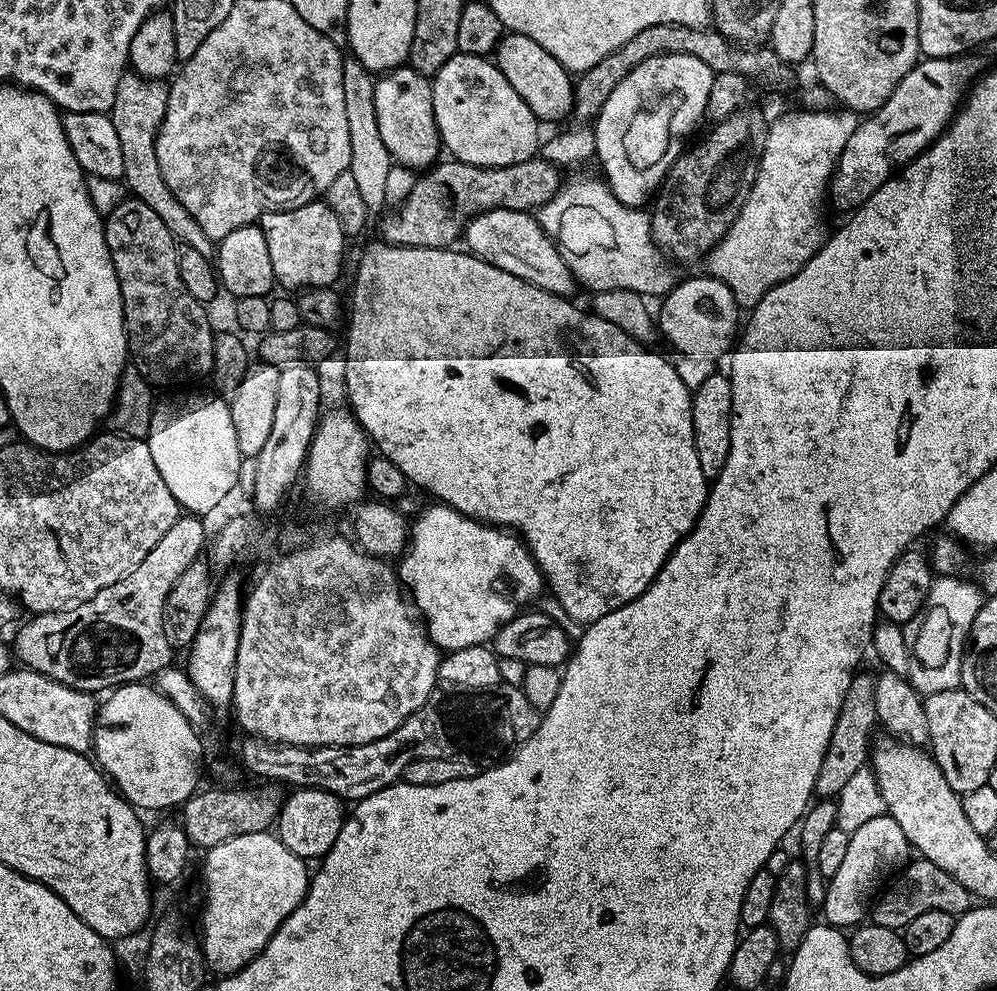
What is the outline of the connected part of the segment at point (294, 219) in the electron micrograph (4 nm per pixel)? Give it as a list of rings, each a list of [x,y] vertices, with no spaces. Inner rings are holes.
[[[317,198],[310,204],[297,204],[283,210],[268,210],[260,217],[260,229],[266,234],[270,250],[270,266],[274,266],[276,284],[281,289],[331,288],[340,276],[344,264],[346,237],[334,210]]]

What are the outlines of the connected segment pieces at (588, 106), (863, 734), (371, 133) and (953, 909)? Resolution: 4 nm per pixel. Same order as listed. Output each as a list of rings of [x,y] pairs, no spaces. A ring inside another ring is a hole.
[[[659,24],[653,28],[642,30],[642,34],[634,34],[634,38],[630,38],[630,42],[622,42],[622,46],[618,46],[618,50],[606,54],[606,58],[602,58],[602,62],[594,62],[594,66],[590,66],[590,70],[579,75],[573,87],[575,94],[573,119],[577,119],[576,122],[580,124],[595,121],[596,117],[600,115],[602,106],[606,106],[606,98],[610,98],[614,86],[618,86],[618,82],[622,82],[622,78],[626,78],[626,74],[630,74],[634,70],[634,66],[638,66],[646,58],[662,54],[694,54],[694,58],[704,62],[704,34],[707,30],[707,27],[681,28],[679,24]]]
[[[857,671],[850,687],[846,689],[846,698],[842,698],[842,710],[838,710],[838,722],[834,726],[834,734],[830,734],[830,746],[826,746],[826,758],[822,758],[822,770],[818,770],[815,791],[817,797],[839,796],[842,786],[846,786],[846,781],[869,763],[870,749],[874,744],[872,731],[878,728],[874,702],[876,676],[864,671]]]
[[[353,56],[345,57],[343,62],[342,90],[345,91],[346,118],[349,119],[350,131],[350,171],[356,179],[362,202],[365,203],[369,219],[381,217],[386,210],[386,181],[394,163],[386,144],[379,133],[377,110],[374,108],[373,73]]]
[[[923,858],[914,860],[905,863],[899,875],[879,893],[870,912],[874,923],[902,930],[907,924],[914,922],[914,918],[927,914],[929,910],[946,910],[946,914],[959,917],[973,907],[972,893],[966,890],[966,886],[962,886],[962,882],[958,882],[958,878],[950,878],[950,874],[946,874],[942,866],[934,866],[934,862]]]

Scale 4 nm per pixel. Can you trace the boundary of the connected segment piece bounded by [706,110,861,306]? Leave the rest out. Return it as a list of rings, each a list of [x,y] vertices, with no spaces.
[[[847,110],[799,111],[788,112],[769,123],[766,146],[754,186],[728,233],[706,257],[707,275],[730,286],[736,303],[741,306],[755,306],[774,285],[798,274],[800,267],[824,244],[824,204],[826,208],[832,174],[836,171],[836,164],[850,134],[856,132],[861,121],[857,113]]]

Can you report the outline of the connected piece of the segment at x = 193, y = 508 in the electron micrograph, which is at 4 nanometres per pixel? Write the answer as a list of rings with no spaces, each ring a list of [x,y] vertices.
[[[224,398],[200,400],[197,404],[160,404],[152,409],[147,434],[154,466],[162,474],[162,482],[170,486],[170,494],[188,514],[212,512],[240,480],[242,457],[234,434],[234,418],[230,418],[229,401]]]

